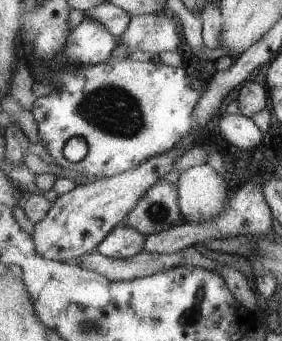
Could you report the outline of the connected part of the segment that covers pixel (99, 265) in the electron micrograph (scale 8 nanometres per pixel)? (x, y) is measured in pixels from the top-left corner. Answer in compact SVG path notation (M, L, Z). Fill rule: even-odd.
M95 251L83 254L78 265L112 281L127 281L153 275L182 263L185 261L180 251L171 255L151 255L142 252L127 259L110 258Z

